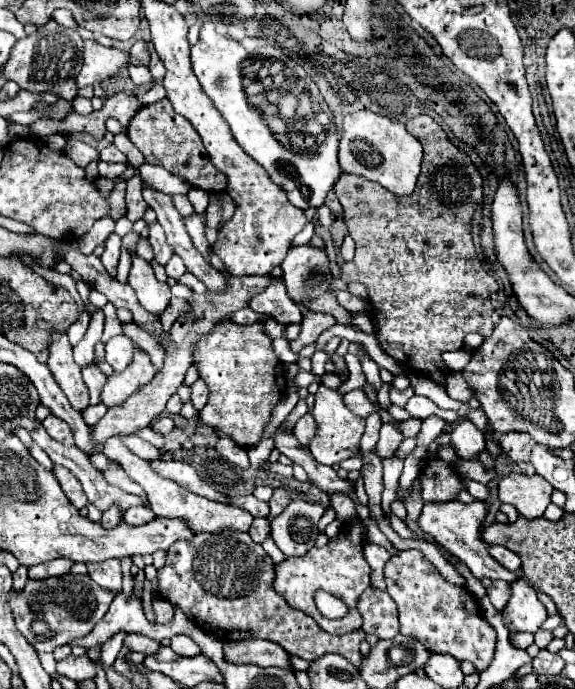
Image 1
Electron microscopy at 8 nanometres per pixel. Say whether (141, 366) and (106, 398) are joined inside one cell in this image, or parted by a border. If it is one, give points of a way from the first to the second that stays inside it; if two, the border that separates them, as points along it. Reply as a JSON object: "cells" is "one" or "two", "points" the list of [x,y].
{"cells":"one","points":[[126,386]]}

